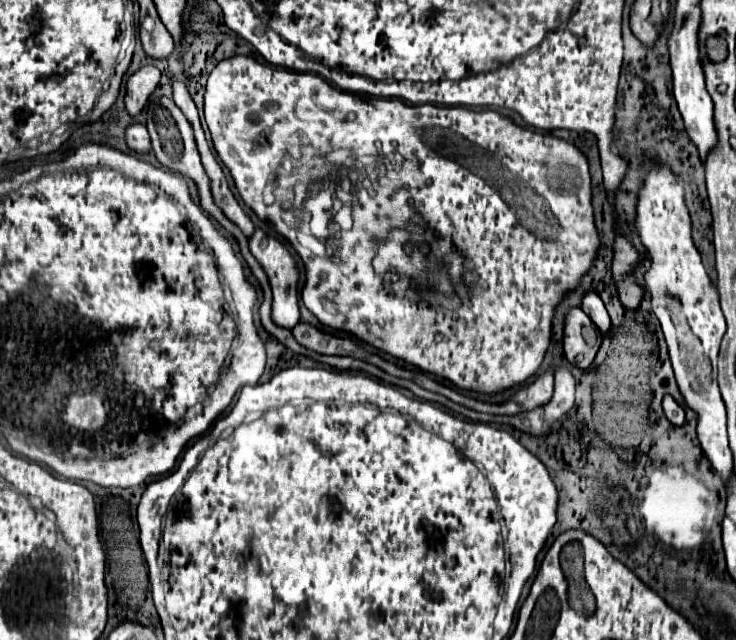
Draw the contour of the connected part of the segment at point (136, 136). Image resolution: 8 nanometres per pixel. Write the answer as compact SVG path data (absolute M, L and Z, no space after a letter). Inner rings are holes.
M138 121L128 125L126 127L126 143L136 153L148 153L150 151L150 137L148 137L146 127L142 123L138 123Z

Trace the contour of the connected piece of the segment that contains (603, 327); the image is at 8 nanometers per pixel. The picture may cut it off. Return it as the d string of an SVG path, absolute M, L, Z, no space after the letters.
M586 291L584 293L584 297L582 297L582 311L596 323L596 327L604 333L604 331L608 331L608 327L610 327L610 317L608 317L608 313L606 313L606 307L604 307L604 303L602 303L602 299L600 299L600 295L596 293L596 291Z

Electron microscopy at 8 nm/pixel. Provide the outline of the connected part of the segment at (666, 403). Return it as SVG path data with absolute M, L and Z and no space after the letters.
M672 395L664 397L662 407L664 407L664 413L666 413L666 417L672 425L682 425L684 423L684 409L676 403L676 399Z

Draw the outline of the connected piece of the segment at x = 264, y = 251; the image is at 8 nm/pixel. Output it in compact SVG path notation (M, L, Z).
M256 229L250 237L250 251L254 251L254 257L262 263L266 275L270 275L270 287L274 293L274 307L272 307L272 315L274 321L280 327L294 327L300 319L300 307L298 307L298 279L300 279L300 269L296 259L292 257L292 253L286 249L286 245L282 245L276 237L268 235L262 229Z

